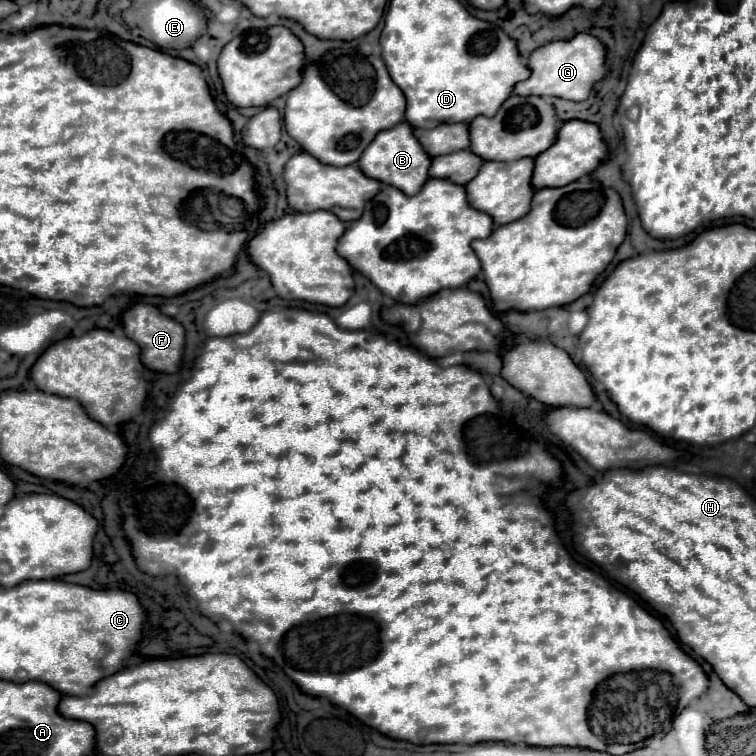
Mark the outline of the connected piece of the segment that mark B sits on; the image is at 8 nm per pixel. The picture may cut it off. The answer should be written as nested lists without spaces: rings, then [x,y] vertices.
[[[401,122],[391,130],[379,132],[373,138],[373,142],[365,148],[361,158],[357,160],[357,168],[361,168],[361,172],[365,172],[365,176],[369,176],[381,184],[401,188],[401,192],[405,192],[407,196],[413,196],[421,190],[425,180],[429,178],[429,164],[431,164],[431,158],[421,148],[421,144],[417,144],[417,138],[413,136],[413,130],[407,122]]]

